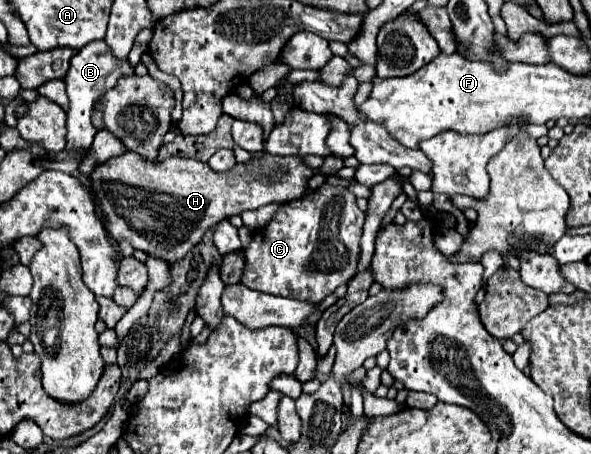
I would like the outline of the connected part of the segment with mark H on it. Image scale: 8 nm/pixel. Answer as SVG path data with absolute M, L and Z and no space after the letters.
M126 152L94 168L90 180L106 214L106 228L116 240L126 238L136 250L176 262L218 222L244 210L302 198L312 176L314 170L298 156L252 156L250 162L236 164L230 174L220 174L194 158L172 156L164 162L144 162L138 154Z

